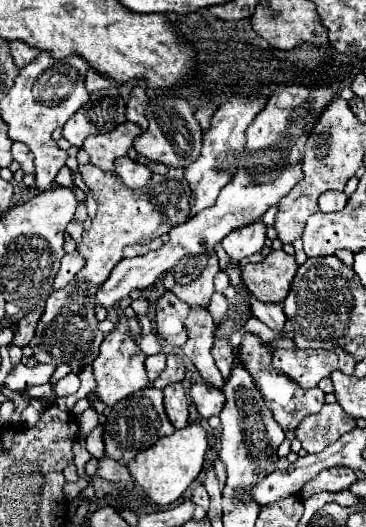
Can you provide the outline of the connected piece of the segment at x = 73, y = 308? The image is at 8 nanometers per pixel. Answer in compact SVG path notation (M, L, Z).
M79 165L83 181L97 201L97 215L91 227L83 233L77 253L85 257L85 267L61 291L53 291L45 303L43 317L29 343L33 357L39 363L69 363L69 347L91 347L91 363L97 357L105 333L97 329L95 295L97 287L105 283L113 267L121 261L121 249L127 245L147 245L151 239L165 235L173 225L189 219L189 183L185 183L183 169L171 169L167 175L153 175L151 181L139 189L127 189L115 173L105 173L95 165Z

